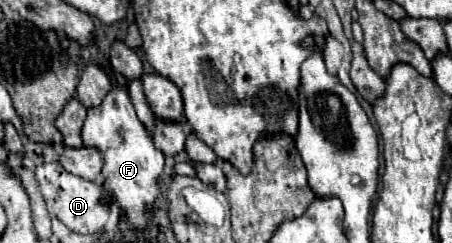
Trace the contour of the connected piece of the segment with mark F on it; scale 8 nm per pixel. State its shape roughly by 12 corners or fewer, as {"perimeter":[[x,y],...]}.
{"perimeter":[[130,94],[88,108],[84,146],[130,226],[146,226],[164,168]]}

